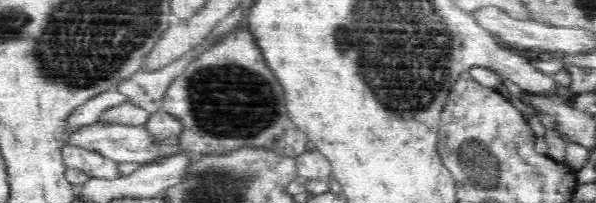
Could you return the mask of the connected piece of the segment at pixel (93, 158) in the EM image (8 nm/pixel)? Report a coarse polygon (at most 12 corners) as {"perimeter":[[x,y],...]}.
{"perimeter":[[68,139],[61,149],[66,168],[117,178],[117,162]]}

